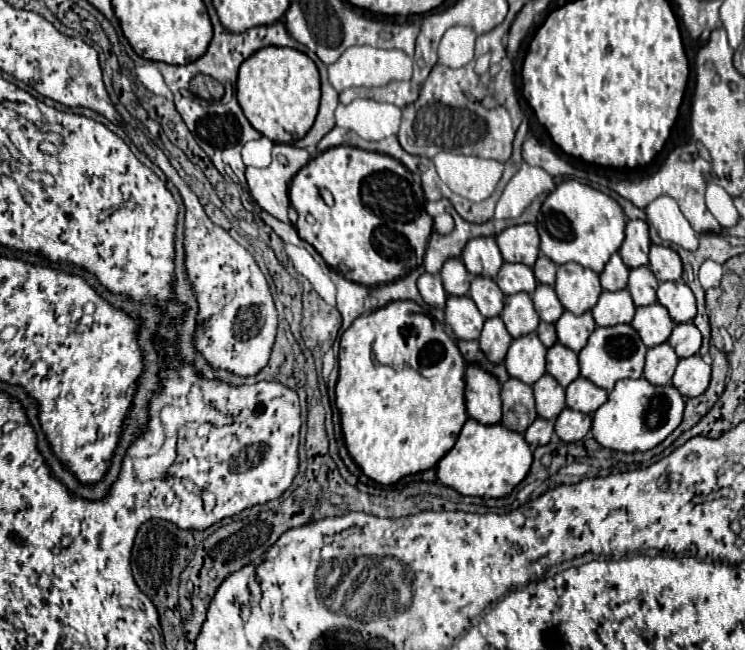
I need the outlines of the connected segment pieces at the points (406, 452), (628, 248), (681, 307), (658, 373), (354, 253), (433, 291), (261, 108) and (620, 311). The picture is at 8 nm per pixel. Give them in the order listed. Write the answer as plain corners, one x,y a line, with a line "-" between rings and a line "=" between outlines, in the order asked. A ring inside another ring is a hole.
395,301
361,315
343,333
335,405
341,413
347,451
371,481
395,485
407,475
433,469
453,449
461,427
469,419
465,411
465,367
465,359
443,325
425,315
413,301
=
635,219
627,223
625,229
625,241
619,249
619,255
623,259
623,263
629,269
637,269
637,267
647,267
649,265
649,227
645,221
=
683,281
661,283
657,289
657,299
669,311
669,317
675,323
691,323
697,315
695,297
=
661,343
647,351
643,377
649,383
653,383
655,387
663,387
665,383
671,381
677,363
679,363
679,359
677,359
673,347
669,343
=
349,145
327,149
293,177
289,199
299,215
295,223
299,237
313,245
333,271
353,283
387,285
423,263
433,217
425,211
419,177
389,155
-
321,191
333,195
333,207
323,203
=
423,273
417,281
417,289
423,297
423,301
435,309
443,309
447,303
447,293
443,289
441,277
439,275
431,275
431,273
=
265,47
255,51
239,69
237,99
249,123
273,143
295,143
315,123
321,99
319,71
301,51
289,47
=
627,289
613,291
613,293
603,291
597,305
591,309
591,313
599,327
615,327
633,321
635,303

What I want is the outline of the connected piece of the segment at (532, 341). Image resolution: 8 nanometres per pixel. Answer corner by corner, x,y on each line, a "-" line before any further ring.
529,333
525,337
513,339
505,357
505,367
511,377
533,385
545,375
545,355
547,349
543,347
543,343
535,333

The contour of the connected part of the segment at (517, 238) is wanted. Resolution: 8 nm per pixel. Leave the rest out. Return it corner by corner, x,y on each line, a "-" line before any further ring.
513,225
495,237
503,261
533,267
539,257
539,235
535,225

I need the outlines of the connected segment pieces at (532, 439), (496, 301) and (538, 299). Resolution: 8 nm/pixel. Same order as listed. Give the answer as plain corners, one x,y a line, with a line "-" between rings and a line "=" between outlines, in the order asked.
537,417
529,429
525,431
525,441
531,445
531,449
537,449
541,445
547,445
551,441
551,435
553,435
553,421
547,421
547,419
541,419
=
475,277
471,281
469,297
475,301
477,309
485,319
499,317
503,307
505,307
505,295
497,287
497,283
489,277
=
537,285
535,293
531,295
533,303
535,303
535,311
537,315
541,317
541,321
545,323
555,323
561,315
563,315
563,305
559,303
557,295
555,295
555,289
549,287
549,285

